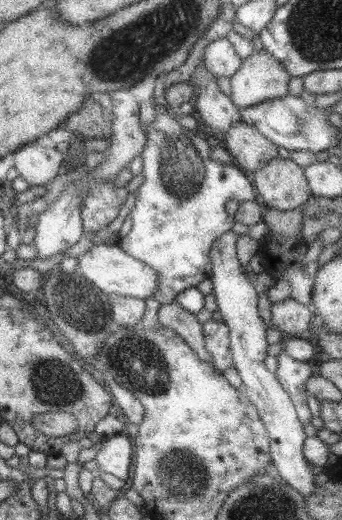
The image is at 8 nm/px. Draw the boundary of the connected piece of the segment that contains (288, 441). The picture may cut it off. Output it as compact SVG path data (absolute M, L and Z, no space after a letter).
M232 230L218 235L210 245L208 258L212 262L210 267L210 281L212 291L221 320L229 329L229 345L232 355L232 367L240 376L242 392L250 403L256 408L259 418L267 429L269 437L269 451L271 462L276 471L292 489L301 495L314 493L316 484L314 474L310 472L310 466L302 454L302 443L304 443L304 428L297 419L295 407L290 401L289 395L284 391L274 373L268 371L264 366L266 355L266 327L258 316L256 307L256 290L254 284L246 280L245 274L240 267L236 257L236 233Z

